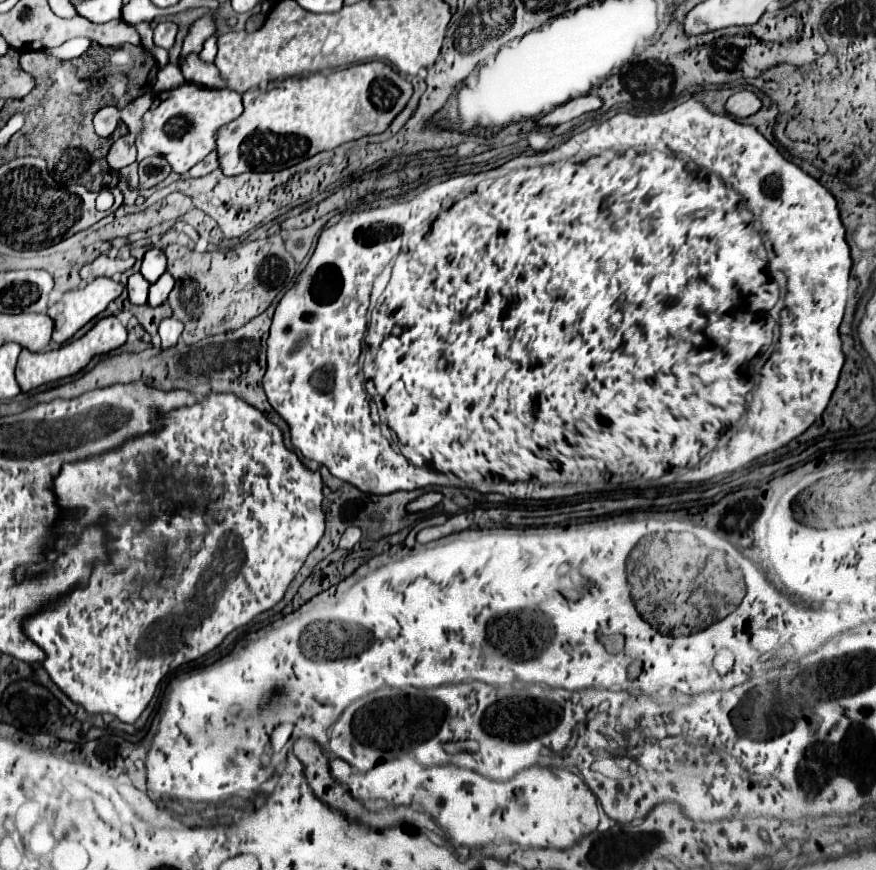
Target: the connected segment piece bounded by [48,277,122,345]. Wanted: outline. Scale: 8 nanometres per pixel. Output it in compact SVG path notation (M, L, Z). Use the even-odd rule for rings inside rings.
M106 277L64 293L64 297L48 309L48 315L54 321L52 341L58 345L66 343L90 319L100 315L110 301L120 297L120 293L122 285Z

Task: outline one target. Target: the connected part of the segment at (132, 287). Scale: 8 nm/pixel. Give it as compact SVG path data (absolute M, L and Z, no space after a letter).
M134 273L134 275L128 279L130 303L134 303L134 305L146 305L148 287L150 287L150 283L148 283L140 273Z

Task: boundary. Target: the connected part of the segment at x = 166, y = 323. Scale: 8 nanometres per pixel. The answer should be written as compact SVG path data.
M176 317L164 319L164 321L160 323L158 333L160 333L160 339L162 339L162 349L170 349L170 347L174 347L174 345L178 343L180 333L182 333L182 327L184 327L184 325L182 325L180 321L176 321Z

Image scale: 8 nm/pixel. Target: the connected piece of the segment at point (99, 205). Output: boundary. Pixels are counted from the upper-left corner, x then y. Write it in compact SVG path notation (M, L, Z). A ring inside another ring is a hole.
M102 189L96 197L96 209L98 211L108 211L112 207L112 203L114 203L114 195L110 193L110 189Z

